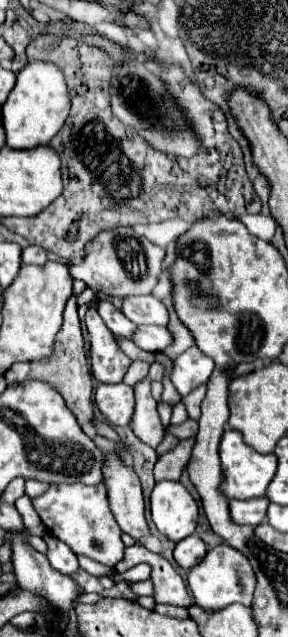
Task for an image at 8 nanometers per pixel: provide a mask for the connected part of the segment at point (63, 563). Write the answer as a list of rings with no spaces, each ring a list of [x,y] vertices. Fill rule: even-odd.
[[[45,534],[43,538],[45,538],[47,546],[49,546],[47,558],[49,558],[49,564],[51,564],[53,570],[63,572],[63,574],[73,574],[73,572],[79,570],[77,556],[75,556],[63,542],[59,542],[59,540],[57,540],[55,536],[51,536],[51,534]]]

